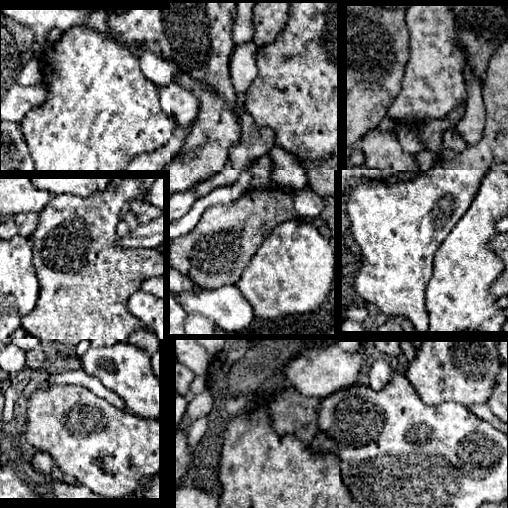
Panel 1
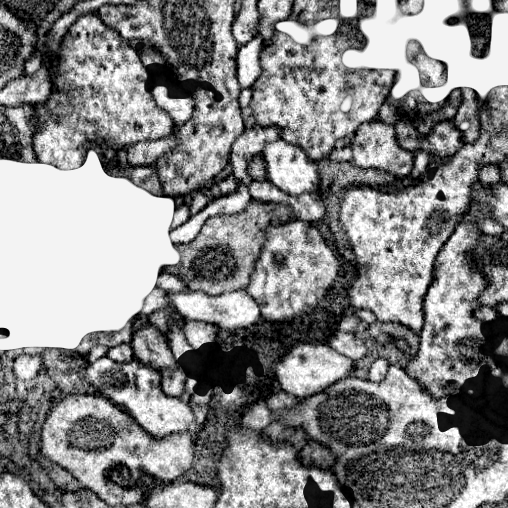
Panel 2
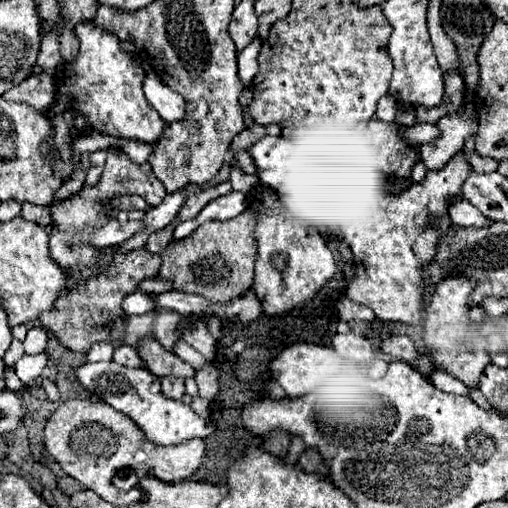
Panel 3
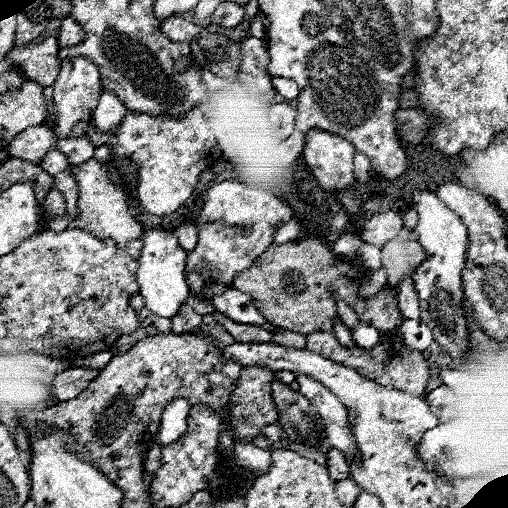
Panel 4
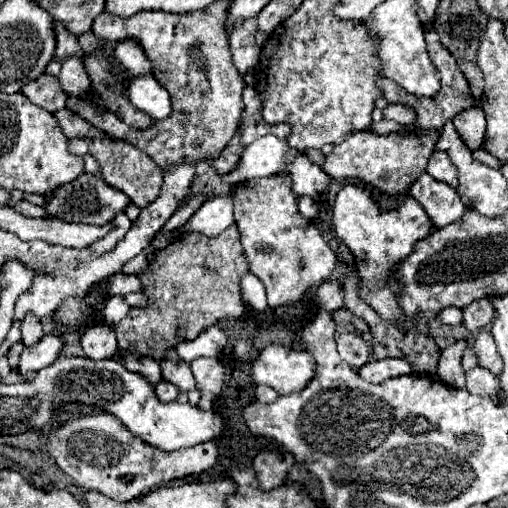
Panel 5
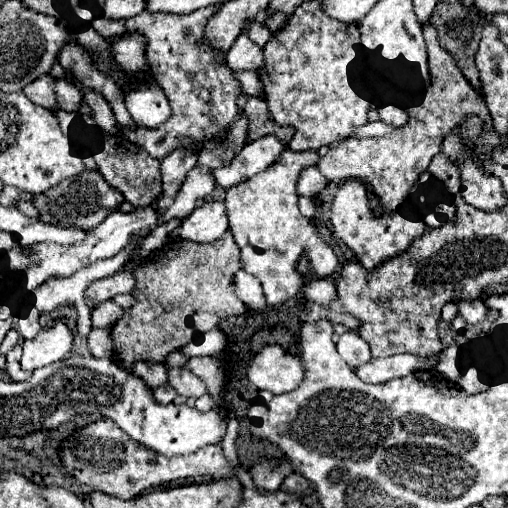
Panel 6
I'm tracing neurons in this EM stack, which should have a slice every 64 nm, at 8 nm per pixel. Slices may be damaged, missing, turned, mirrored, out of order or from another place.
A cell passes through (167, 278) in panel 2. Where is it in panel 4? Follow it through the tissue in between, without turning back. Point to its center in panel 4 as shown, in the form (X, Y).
(342, 334)

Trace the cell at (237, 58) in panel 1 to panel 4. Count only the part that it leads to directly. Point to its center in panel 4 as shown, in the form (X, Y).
(97, 359)

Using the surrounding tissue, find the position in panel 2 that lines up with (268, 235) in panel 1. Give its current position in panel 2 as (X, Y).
(273, 240)

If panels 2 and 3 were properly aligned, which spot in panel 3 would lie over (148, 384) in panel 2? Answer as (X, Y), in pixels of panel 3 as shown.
(150, 385)

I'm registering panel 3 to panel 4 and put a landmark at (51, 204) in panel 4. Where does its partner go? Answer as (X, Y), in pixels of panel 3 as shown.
(404, 108)

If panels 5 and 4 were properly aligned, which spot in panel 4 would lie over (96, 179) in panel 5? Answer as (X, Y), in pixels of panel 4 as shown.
(276, 427)

